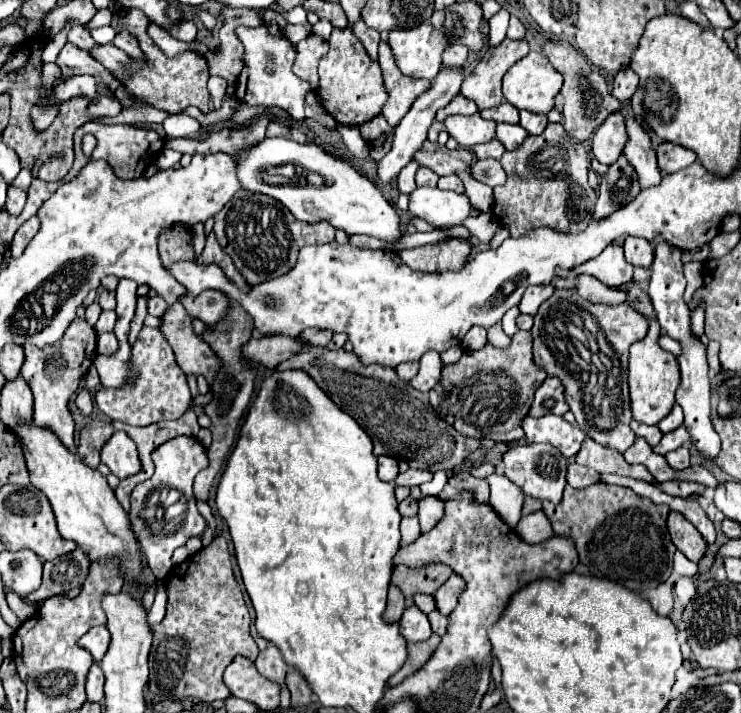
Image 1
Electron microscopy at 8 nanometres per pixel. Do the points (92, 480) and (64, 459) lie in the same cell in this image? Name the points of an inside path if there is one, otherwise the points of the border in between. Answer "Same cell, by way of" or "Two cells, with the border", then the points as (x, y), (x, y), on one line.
Same cell, by way of (72, 480)

